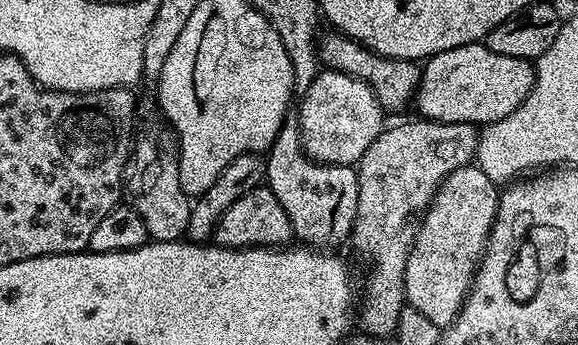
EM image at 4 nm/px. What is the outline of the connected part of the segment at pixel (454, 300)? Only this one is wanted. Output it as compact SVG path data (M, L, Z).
M472 163L453 171L441 183L441 187L435 192L431 206L419 225L413 247L409 251L409 263L405 263L405 283L403 295L406 304L417 307L417 311L424 313L433 323L440 327L446 327L457 319L461 307L467 298L467 292L471 290L475 282L475 273L479 269L479 260L483 252L487 250L487 240L491 234L491 228L497 215L500 190L494 181L481 171L479 166Z

